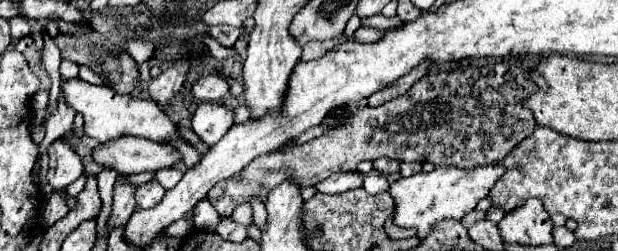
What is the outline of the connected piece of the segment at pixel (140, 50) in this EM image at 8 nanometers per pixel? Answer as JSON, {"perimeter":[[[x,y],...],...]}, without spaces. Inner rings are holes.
{"perimeter":[[[134,39],[128,43],[128,53],[132,55],[132,59],[136,63],[146,63],[152,59],[152,53],[154,53],[154,45],[152,41],[140,41],[140,39]]]}

